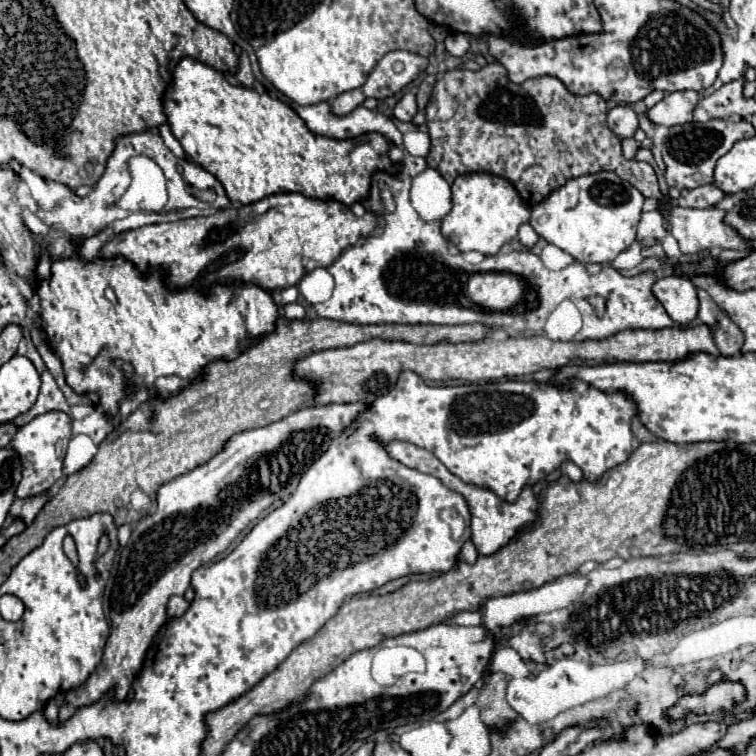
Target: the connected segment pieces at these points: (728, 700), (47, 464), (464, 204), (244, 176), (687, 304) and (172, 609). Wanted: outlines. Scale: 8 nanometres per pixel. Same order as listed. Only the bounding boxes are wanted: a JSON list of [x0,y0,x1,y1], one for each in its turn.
[[666,679,746,719],[12,411,70,497],[442,173,530,255],[162,59,394,205],[652,275,698,325],[166,597,190,619]]

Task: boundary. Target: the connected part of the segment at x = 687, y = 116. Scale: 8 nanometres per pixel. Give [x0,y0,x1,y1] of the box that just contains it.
[648,91,700,127]

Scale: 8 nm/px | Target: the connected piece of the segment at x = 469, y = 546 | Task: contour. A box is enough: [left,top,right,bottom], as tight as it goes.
[459,540,478,564]

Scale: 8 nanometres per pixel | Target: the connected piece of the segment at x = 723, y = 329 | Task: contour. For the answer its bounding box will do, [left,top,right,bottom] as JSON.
[712,313,744,355]

